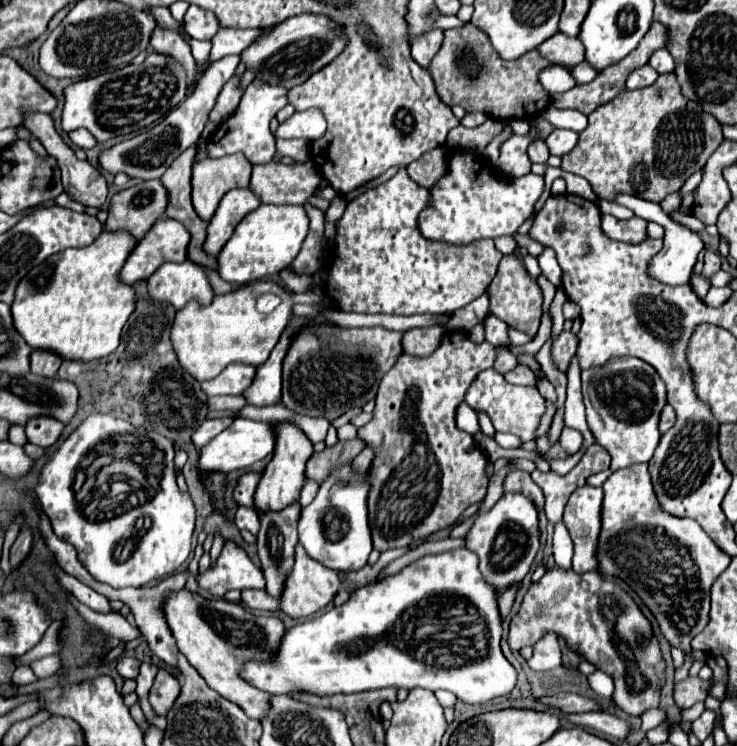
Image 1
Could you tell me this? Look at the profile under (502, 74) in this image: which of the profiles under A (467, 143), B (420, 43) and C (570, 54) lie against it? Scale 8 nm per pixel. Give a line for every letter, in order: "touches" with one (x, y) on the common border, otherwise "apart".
A: touches (495, 118)
B: touches (438, 49)
C: touches (542, 56)

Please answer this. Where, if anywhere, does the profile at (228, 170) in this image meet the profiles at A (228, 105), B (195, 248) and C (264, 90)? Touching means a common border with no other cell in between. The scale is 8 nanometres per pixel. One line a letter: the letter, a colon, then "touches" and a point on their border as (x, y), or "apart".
A: apart
B: touches (191, 197)
C: touches (233, 153)

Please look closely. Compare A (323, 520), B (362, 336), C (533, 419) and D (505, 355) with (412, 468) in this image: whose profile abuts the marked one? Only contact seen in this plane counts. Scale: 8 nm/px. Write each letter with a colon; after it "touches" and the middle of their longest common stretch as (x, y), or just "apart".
A: touches (367, 509)
B: touches (385, 375)
C: touches (474, 380)
D: touches (495, 356)

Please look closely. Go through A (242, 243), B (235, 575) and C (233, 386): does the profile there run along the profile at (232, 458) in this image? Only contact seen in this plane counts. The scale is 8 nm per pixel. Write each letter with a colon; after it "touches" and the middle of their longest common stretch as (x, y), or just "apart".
A: apart
B: apart
C: apart

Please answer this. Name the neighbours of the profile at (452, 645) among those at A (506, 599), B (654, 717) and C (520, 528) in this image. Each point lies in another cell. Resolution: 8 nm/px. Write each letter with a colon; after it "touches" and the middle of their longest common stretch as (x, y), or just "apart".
A: touches (498, 606)
B: apart
C: touches (482, 572)

